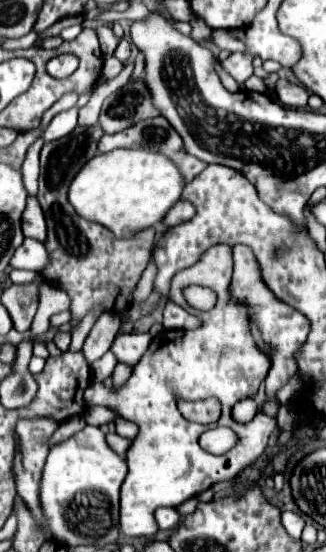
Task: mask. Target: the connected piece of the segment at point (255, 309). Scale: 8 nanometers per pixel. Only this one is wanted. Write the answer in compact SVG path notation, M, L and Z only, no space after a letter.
M236 245L236 249L234 249L234 275L232 275L232 283L230 283L230 289L228 291L230 291L230 297L234 301L238 301L240 305L244 305L248 309L250 321L254 321L258 325L258 329L262 333L264 345L268 345L270 351L272 351L270 353L272 367L270 367L268 377L266 377L268 403L266 403L266 407L262 411L268 413L270 417L276 417L280 405L274 399L274 395L296 373L296 369L298 369L298 361L294 359L294 353L306 343L306 337L310 333L310 321L300 311L292 309L290 305L282 303L280 299L272 297L272 291L262 283L260 267L258 267L254 255L244 245Z

